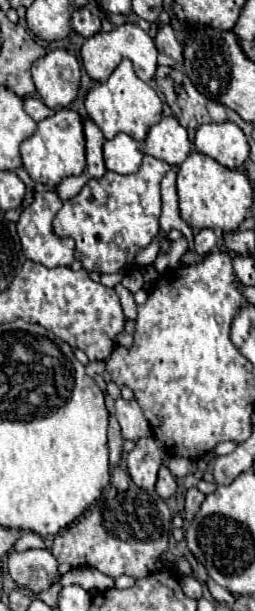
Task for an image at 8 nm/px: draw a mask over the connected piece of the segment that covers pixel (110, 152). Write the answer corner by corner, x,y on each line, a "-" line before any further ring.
118,133
112,141
104,143
104,161
106,161
108,171
120,173
120,175
130,175
130,173
138,171
142,157
144,157
144,153
140,149
140,143
134,141
126,133

